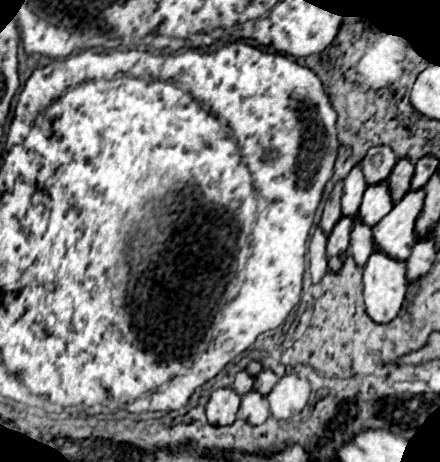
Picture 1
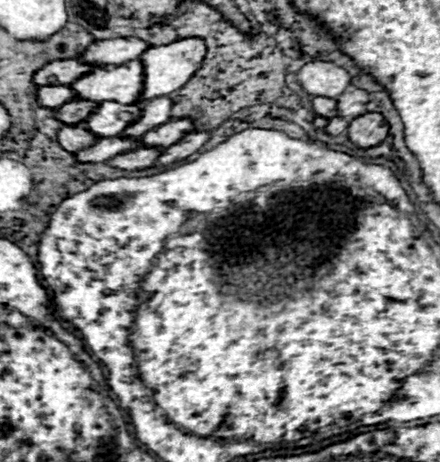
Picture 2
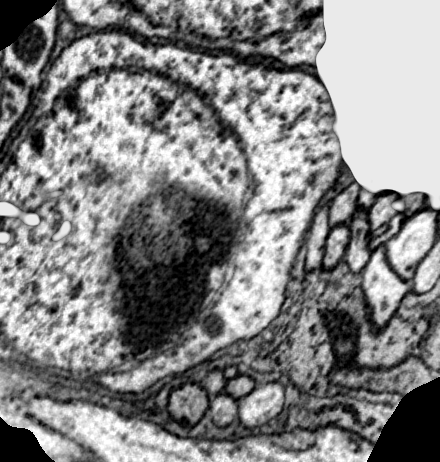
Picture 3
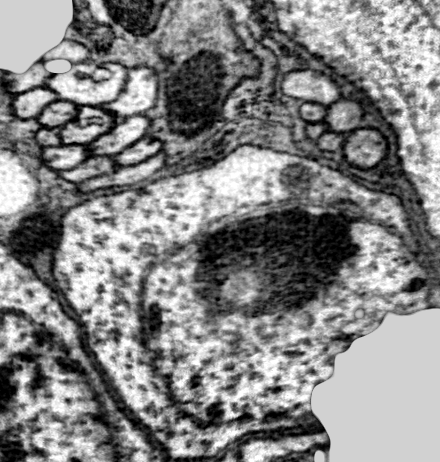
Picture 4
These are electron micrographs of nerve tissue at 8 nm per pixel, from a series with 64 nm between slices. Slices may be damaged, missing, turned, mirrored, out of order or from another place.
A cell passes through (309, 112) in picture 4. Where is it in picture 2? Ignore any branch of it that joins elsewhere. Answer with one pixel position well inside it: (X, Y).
(328, 108)

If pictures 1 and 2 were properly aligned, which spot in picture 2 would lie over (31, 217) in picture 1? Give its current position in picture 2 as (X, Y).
(308, 393)

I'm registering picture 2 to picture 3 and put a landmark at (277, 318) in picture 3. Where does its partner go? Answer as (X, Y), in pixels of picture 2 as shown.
(251, 129)

